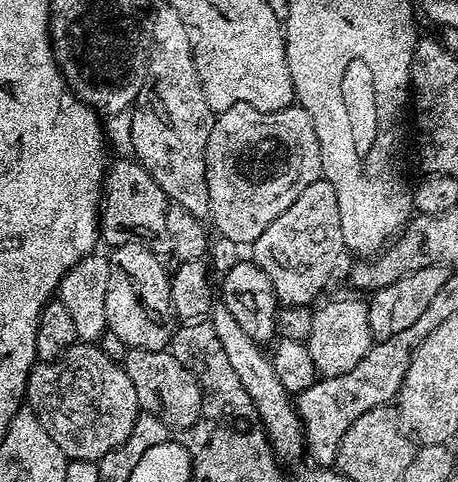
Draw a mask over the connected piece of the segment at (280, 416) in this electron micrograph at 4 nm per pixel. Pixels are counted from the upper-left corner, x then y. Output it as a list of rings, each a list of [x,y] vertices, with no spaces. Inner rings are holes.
[[[222,305],[216,306],[209,316],[209,327],[221,337],[221,345],[225,345],[225,357],[229,357],[229,365],[237,373],[241,385],[249,393],[249,397],[255,403],[260,421],[263,422],[263,430],[267,433],[267,440],[271,442],[271,449],[276,453],[282,451],[300,451],[305,447],[303,423],[299,419],[299,413],[292,396],[288,395],[285,385],[277,377],[273,369],[268,352],[264,350],[255,339],[237,325],[233,313]]]

